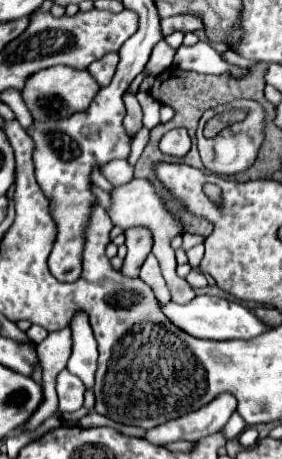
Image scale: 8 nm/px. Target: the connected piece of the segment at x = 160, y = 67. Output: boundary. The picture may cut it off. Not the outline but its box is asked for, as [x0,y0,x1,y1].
[127,39,176,94]

